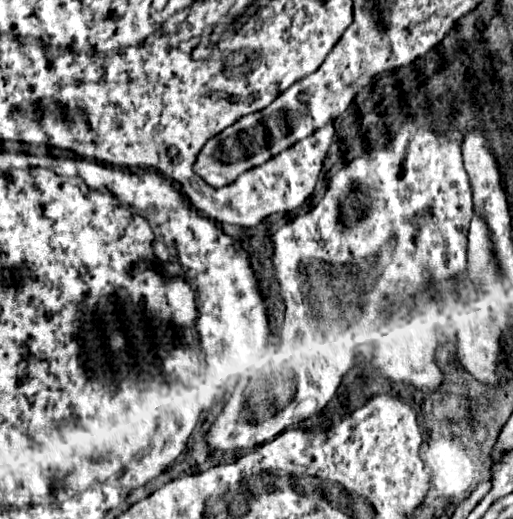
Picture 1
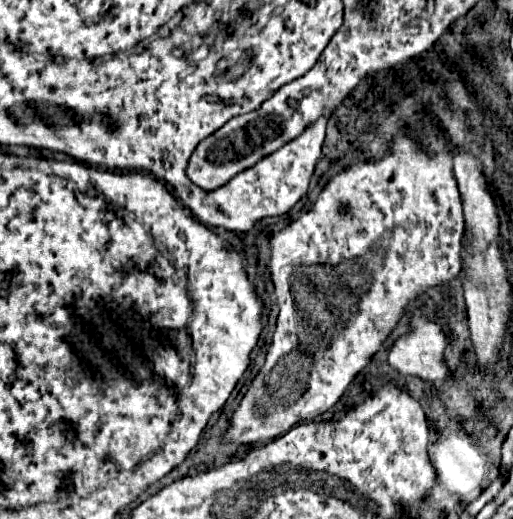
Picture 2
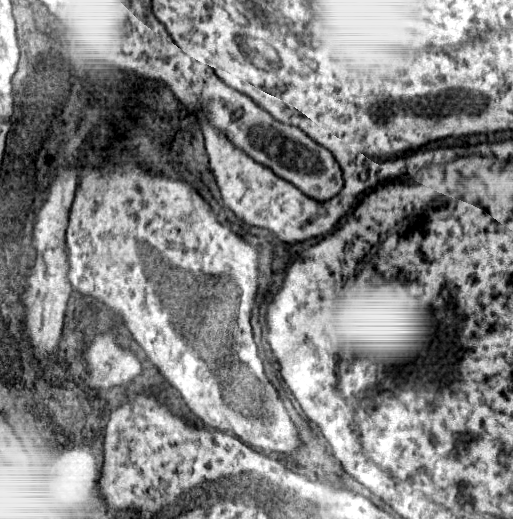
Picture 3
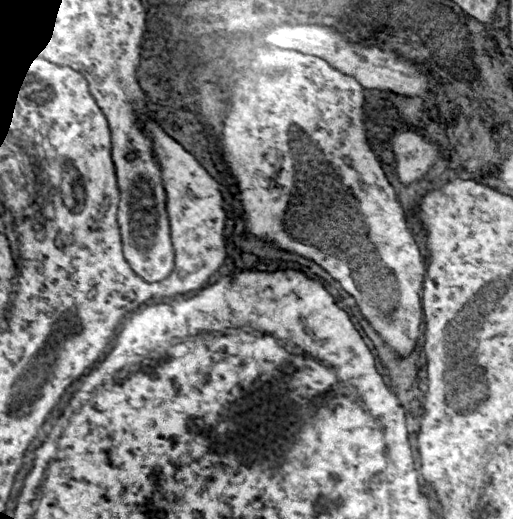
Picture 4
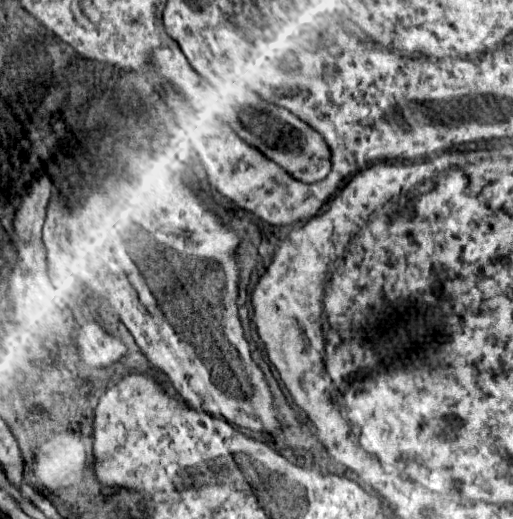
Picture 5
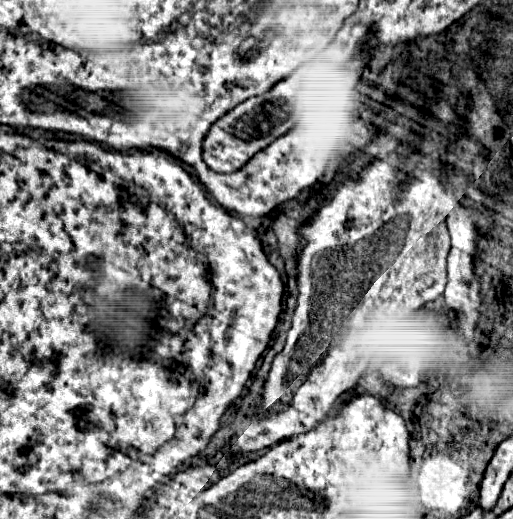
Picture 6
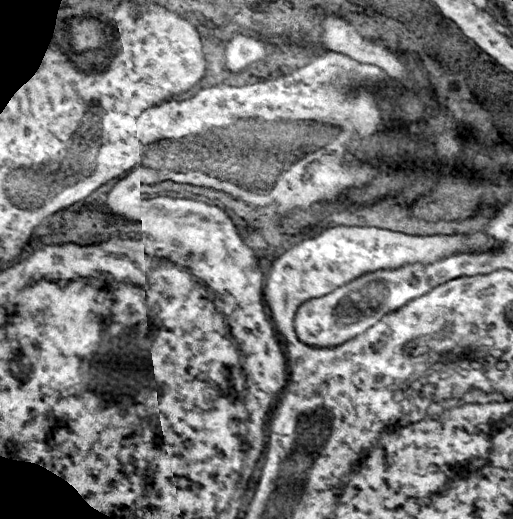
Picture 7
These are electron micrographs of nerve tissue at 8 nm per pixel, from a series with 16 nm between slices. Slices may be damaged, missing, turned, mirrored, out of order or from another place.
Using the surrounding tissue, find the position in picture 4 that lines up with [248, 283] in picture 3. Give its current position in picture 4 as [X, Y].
[279, 241]

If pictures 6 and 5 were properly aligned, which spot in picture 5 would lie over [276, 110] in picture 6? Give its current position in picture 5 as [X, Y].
[256, 119]

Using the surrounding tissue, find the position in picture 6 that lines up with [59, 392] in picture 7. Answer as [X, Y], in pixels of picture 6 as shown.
[80, 372]

